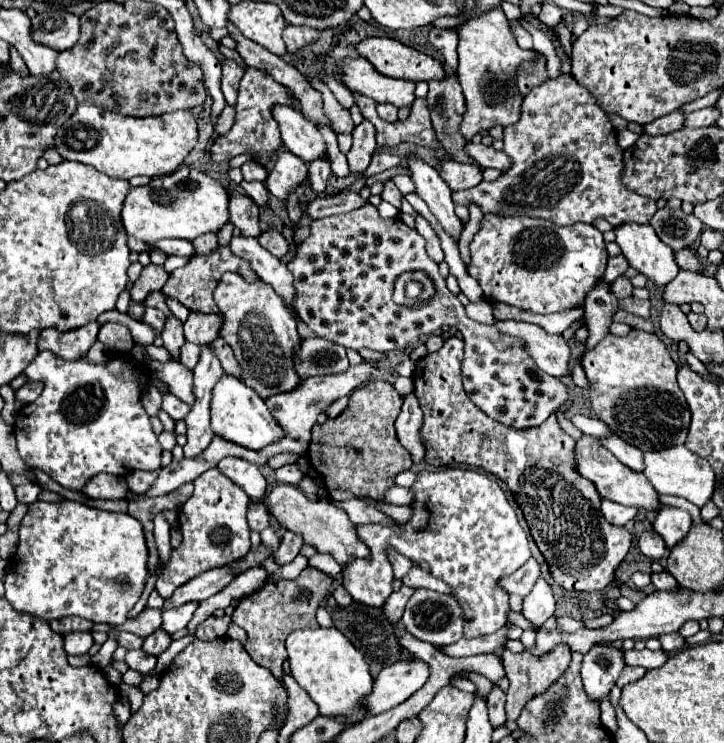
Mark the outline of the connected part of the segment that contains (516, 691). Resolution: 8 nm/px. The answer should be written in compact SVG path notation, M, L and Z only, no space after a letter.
M555 648L555 652L547 652L547 656L543 656L543 660L531 660L531 656L527 656L527 652L529 650L525 650L521 654L513 654L509 650L501 652L503 664L505 664L505 672L507 672L507 678L509 678L509 690L505 692L505 696L507 696L505 712L507 712L509 720L517 720L521 710L523 710L523 706L531 698L547 692L551 688L551 684L557 682L563 676L563 672L567 670L567 666L571 662L571 652L567 652L567 648Z

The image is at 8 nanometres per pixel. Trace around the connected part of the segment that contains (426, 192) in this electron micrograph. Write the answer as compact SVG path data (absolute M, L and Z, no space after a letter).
M409 156L409 168L411 168L411 178L417 186L417 194L427 202L429 210L435 214L435 218L441 222L445 232L453 238L459 240L459 234L463 230L461 220L453 212L453 200L451 200L451 188L443 182L439 172L431 168L429 164L417 160L415 156Z

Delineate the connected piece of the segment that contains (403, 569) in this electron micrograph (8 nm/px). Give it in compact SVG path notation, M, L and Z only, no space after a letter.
M387 548L387 558L389 558L389 562L391 562L391 566L393 566L393 574L395 574L395 578L403 578L407 572L409 572L409 568L413 566L411 564L411 560L407 560L403 554L399 554L399 552L395 552L395 548Z

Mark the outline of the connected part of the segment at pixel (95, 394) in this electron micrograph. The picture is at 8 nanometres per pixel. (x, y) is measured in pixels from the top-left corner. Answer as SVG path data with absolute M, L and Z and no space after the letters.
M41 352L27 368L29 380L43 382L43 394L29 408L21 408L15 424L15 438L21 458L31 468L45 470L57 484L69 490L79 490L87 480L99 472L113 476L127 476L133 470L159 470L161 468L161 444L151 430L147 412L141 406L141 394L149 382L149 374L141 370L131 358L111 358L109 364L89 364L79 360L59 360L51 352Z

